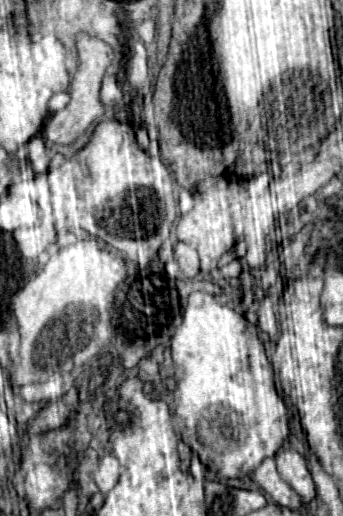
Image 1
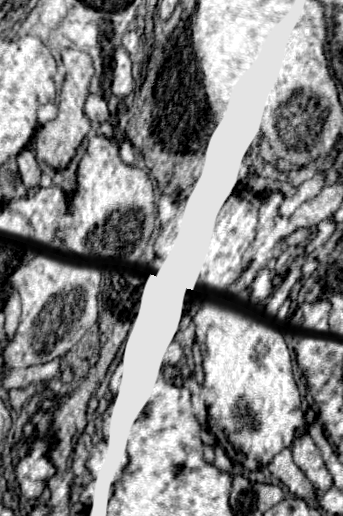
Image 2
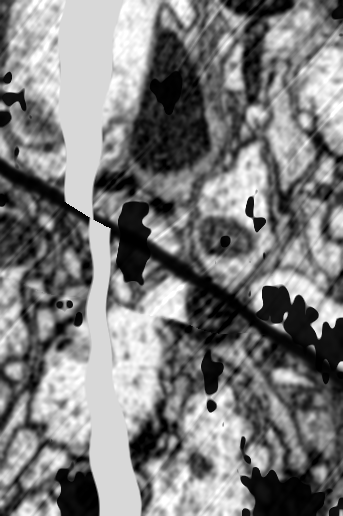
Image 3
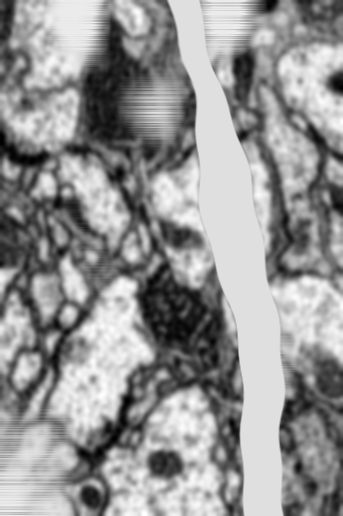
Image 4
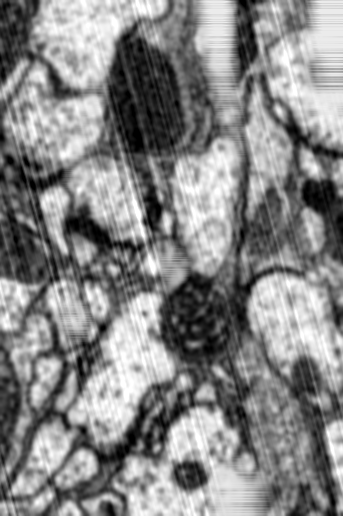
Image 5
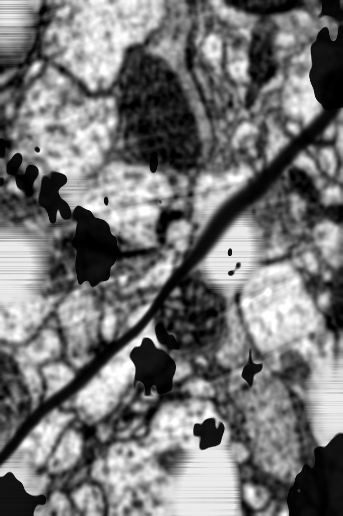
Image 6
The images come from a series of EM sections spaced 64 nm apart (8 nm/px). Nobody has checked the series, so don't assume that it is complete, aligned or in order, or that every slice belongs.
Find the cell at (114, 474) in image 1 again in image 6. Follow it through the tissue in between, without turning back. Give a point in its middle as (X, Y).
(237, 451)

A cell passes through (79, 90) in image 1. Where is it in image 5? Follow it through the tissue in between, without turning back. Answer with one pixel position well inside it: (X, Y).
(268, 244)

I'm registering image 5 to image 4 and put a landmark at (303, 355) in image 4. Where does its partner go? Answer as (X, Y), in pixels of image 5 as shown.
(275, 344)

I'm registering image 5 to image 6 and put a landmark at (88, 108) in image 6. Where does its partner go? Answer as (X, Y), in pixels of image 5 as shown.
(78, 99)

